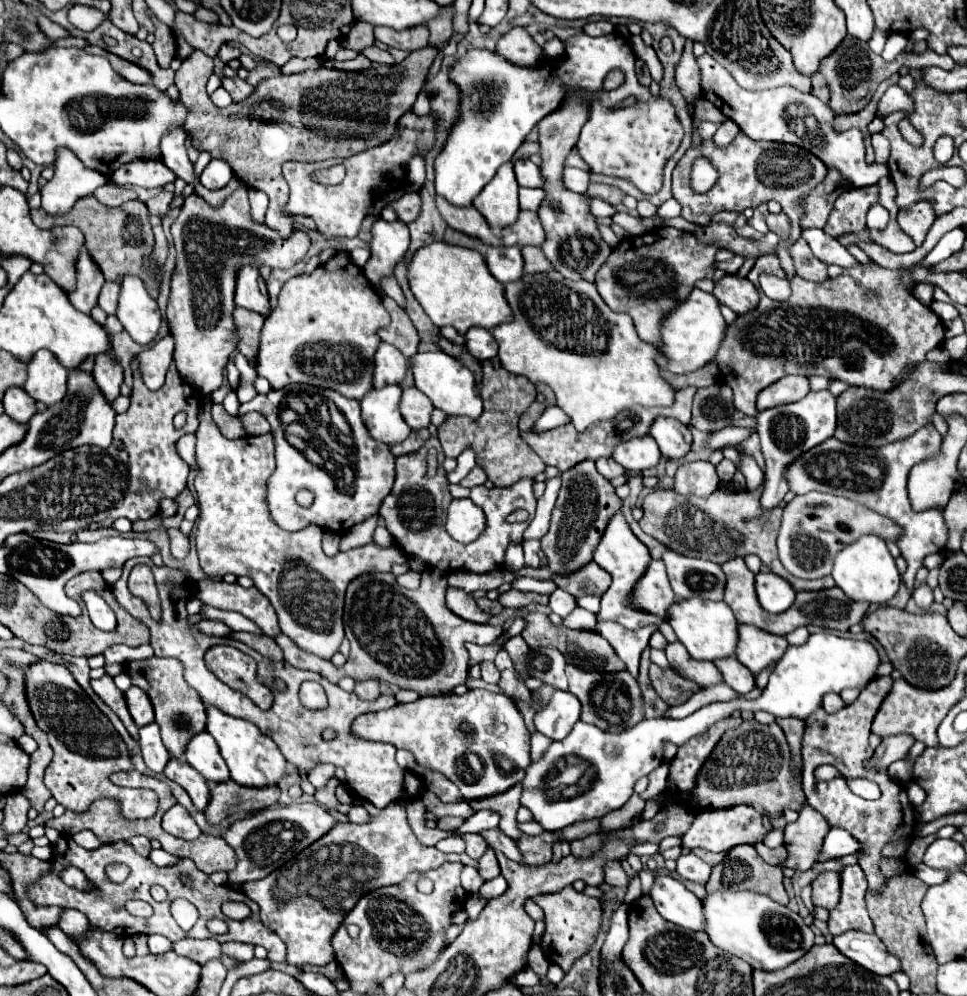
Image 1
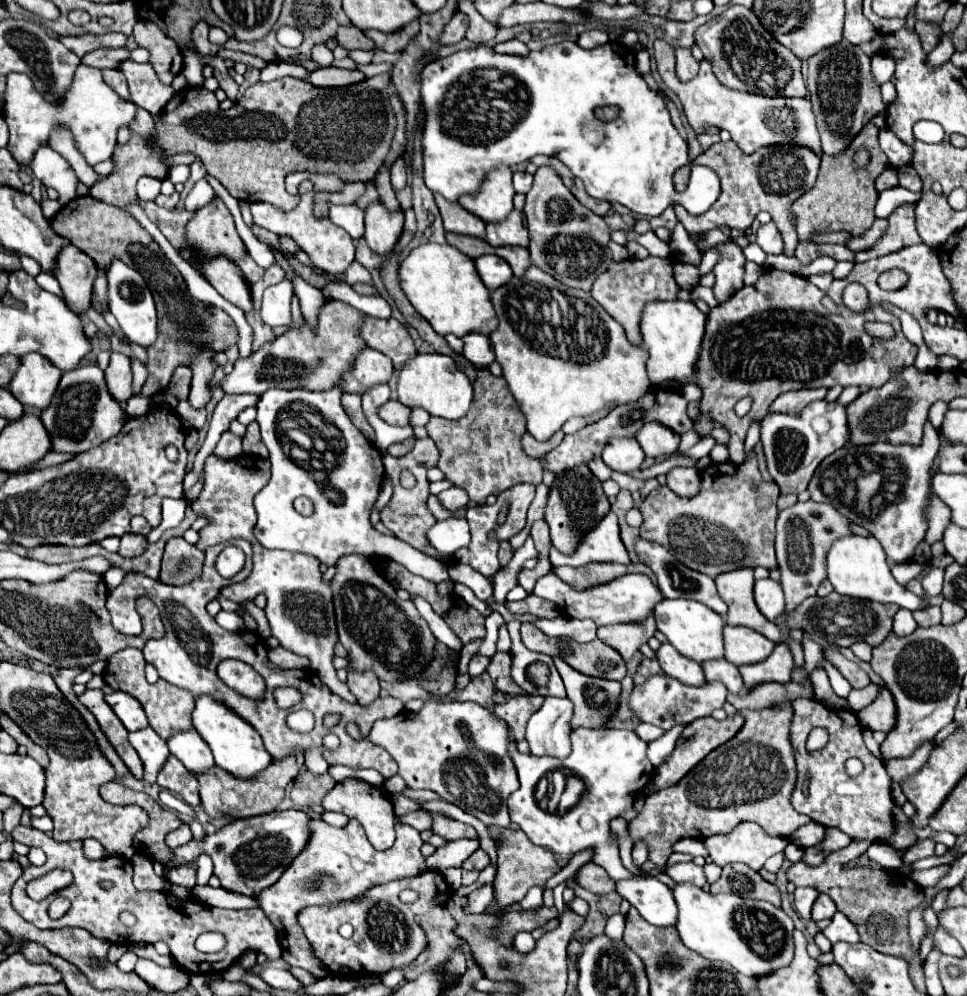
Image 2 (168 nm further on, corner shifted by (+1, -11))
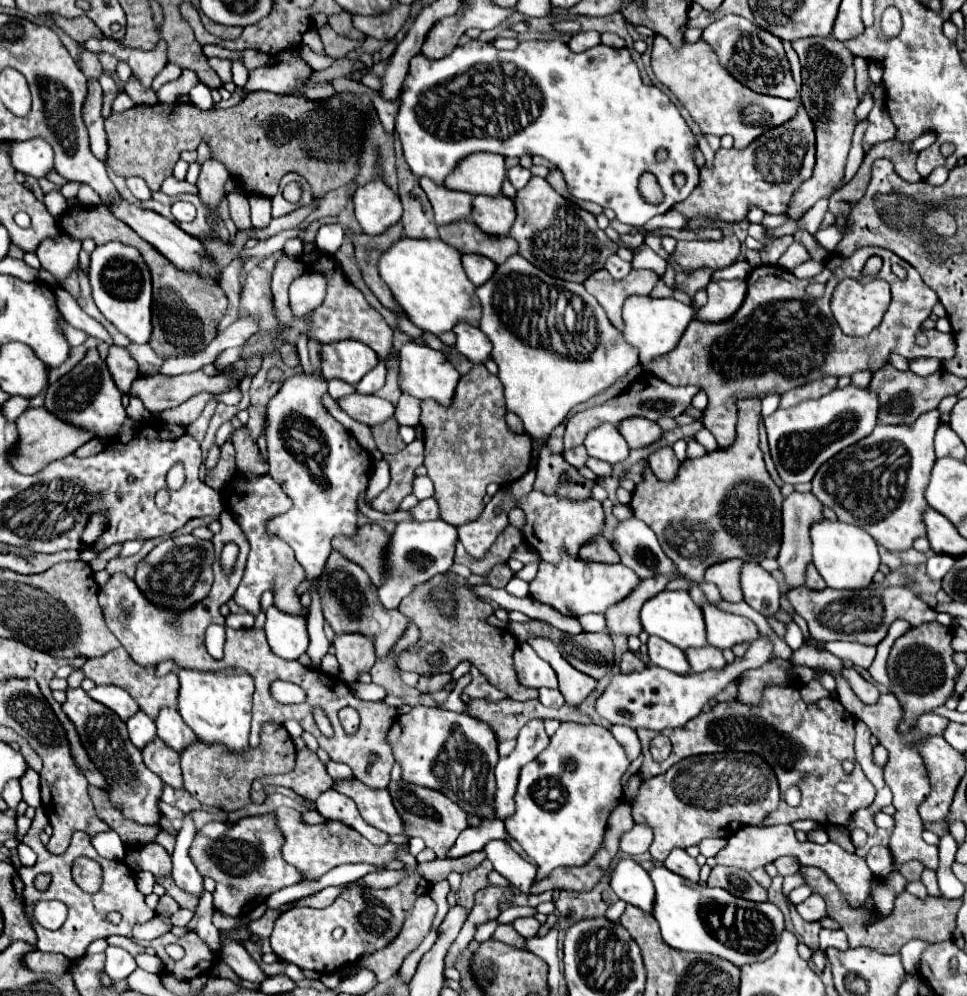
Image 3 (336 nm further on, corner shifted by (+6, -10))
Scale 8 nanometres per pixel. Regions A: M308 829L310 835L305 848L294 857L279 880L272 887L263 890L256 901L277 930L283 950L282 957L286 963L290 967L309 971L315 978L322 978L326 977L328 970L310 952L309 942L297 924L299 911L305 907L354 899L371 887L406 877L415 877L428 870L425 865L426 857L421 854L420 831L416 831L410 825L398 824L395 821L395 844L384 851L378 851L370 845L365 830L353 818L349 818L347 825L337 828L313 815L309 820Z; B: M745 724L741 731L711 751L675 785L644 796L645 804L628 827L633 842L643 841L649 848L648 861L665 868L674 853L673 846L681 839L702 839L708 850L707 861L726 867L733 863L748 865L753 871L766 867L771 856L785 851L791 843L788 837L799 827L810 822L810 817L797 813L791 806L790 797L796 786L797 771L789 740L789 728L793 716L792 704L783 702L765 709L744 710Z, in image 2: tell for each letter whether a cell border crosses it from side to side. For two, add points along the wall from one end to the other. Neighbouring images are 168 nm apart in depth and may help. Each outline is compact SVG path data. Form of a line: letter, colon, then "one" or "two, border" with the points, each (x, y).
A: one
B: two, border (787, 837), (769, 834), (754, 822), (744, 821), (731, 832), (711, 835), (704, 840)

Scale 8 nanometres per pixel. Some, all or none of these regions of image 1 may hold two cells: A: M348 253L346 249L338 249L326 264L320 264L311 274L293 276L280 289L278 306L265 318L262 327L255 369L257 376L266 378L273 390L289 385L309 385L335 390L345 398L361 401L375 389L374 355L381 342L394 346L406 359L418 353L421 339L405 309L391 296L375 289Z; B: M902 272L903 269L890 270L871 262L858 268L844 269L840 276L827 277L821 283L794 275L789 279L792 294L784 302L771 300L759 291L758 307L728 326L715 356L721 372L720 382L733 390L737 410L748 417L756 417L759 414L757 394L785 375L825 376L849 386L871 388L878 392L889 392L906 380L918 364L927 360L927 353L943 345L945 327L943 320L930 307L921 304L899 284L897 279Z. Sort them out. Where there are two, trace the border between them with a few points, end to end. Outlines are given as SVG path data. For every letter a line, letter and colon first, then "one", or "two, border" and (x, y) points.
A: two, border (380, 292), (382, 305), (390, 319), (377, 332), (381, 341)
B: one

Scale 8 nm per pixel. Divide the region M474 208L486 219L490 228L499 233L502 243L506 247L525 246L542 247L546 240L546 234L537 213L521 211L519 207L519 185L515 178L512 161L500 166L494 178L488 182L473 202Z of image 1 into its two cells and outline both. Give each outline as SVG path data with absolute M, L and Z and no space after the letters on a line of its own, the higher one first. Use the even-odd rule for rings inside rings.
M512 161L500 166L494 178L475 198L473 205L494 231L499 232L507 226L514 225L521 209L519 185Z
M520 211L514 225L507 226L498 233L506 247L519 246L520 249L525 246L542 247L546 240L545 230L540 223L539 216L530 211Z

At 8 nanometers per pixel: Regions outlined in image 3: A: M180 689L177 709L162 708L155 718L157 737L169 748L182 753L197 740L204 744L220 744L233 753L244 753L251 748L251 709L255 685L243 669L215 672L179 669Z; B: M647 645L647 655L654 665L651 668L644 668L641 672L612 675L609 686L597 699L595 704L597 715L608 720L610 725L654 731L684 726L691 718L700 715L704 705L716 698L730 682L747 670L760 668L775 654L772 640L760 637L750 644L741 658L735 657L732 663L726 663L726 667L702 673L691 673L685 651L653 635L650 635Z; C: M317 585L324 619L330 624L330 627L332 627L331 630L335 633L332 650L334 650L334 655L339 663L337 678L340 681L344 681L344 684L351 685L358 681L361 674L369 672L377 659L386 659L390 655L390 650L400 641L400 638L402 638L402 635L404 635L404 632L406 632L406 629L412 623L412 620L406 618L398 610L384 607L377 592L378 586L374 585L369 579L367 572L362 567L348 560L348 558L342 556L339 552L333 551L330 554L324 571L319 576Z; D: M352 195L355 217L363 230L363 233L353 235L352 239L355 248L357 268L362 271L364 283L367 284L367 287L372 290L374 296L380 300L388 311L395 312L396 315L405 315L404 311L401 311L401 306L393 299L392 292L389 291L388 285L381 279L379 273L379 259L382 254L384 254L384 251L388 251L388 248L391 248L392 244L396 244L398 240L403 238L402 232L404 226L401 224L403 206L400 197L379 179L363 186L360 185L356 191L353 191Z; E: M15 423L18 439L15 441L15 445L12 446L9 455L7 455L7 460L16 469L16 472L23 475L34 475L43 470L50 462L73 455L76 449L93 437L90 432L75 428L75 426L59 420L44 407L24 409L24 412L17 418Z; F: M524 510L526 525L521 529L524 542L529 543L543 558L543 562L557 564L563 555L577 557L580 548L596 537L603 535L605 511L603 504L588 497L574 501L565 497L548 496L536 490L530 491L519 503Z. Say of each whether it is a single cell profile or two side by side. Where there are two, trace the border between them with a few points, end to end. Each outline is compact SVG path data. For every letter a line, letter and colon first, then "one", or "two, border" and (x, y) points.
A: two, border (177, 709), (176, 711), (193, 731), (197, 739)
B: two, border (654, 665), (664, 667), (679, 675), (691, 673)
C: two, border (335, 635), (352, 632), (366, 635), (372, 641), (374, 657), (376, 659)
D: two, border (400, 221), (398, 220), (381, 233), (375, 235), (363, 233)
E: one
F: one

